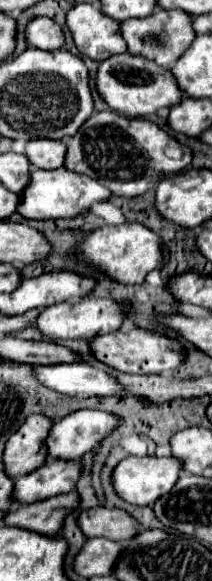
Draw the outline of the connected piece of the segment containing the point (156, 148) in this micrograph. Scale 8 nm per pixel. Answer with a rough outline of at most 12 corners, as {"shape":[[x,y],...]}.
{"shape":[[88,117],[64,167],[138,197],[192,151],[146,119]]}

